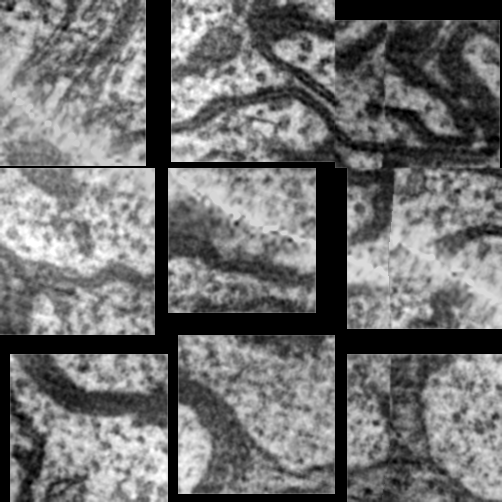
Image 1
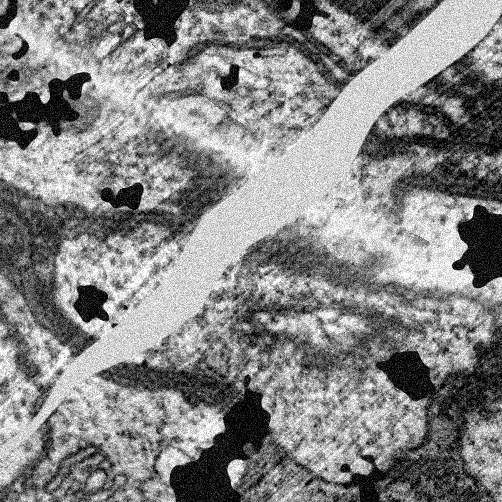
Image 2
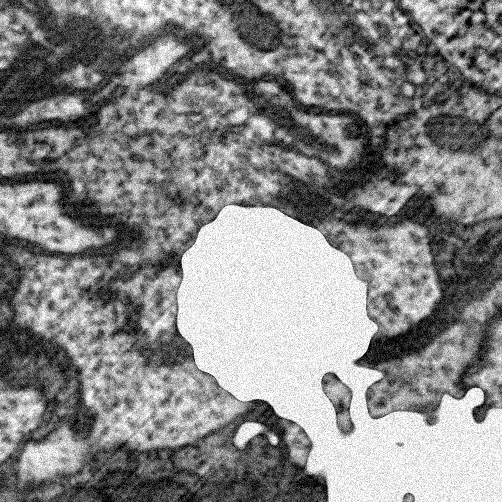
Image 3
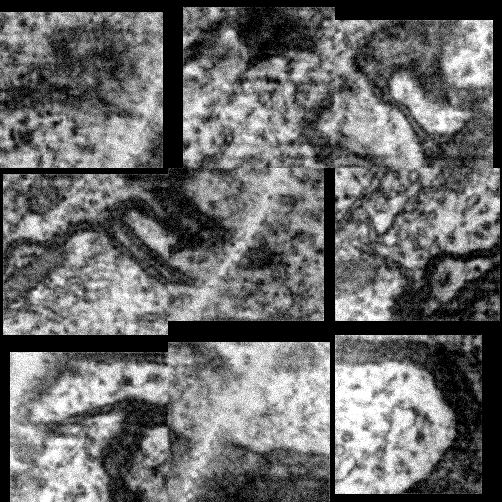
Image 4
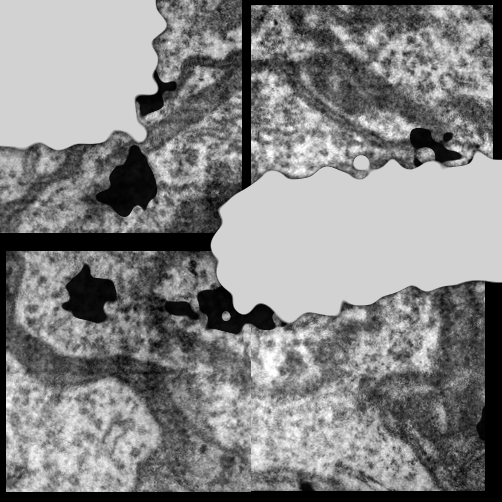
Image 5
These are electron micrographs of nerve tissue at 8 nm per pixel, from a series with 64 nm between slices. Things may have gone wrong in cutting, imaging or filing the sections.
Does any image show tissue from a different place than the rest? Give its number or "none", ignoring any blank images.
none

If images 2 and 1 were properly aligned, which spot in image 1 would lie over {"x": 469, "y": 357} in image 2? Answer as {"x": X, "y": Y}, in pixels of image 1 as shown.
{"x": 435, "y": 314}

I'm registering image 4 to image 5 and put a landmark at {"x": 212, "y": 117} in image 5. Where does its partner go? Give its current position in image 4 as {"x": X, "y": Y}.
{"x": 33, "y": 293}

